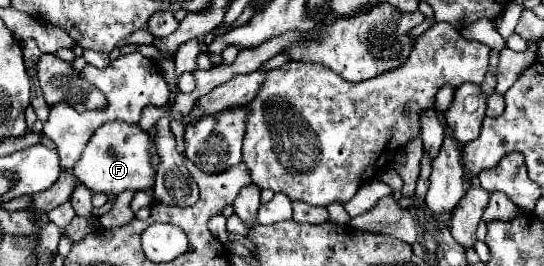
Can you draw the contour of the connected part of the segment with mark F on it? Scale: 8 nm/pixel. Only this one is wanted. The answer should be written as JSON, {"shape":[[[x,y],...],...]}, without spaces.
{"shape":[[[111,121],[101,125],[101,129],[93,133],[73,173],[83,185],[87,185],[91,191],[97,193],[119,195],[121,191],[133,191],[133,193],[149,191],[155,179],[151,163],[151,147],[153,147],[153,137],[147,131],[143,131],[137,123]]]}

